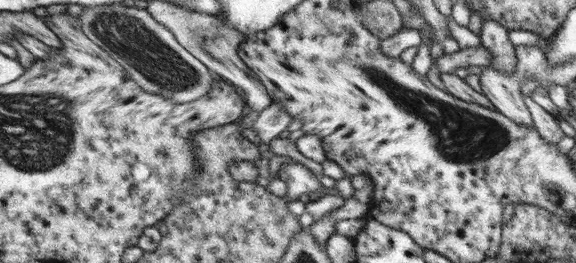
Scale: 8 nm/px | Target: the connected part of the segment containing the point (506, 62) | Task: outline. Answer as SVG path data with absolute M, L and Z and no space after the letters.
M485 19L479 38L481 38L481 45L491 51L493 57L491 67L506 76L515 74L517 58L515 46L509 40L509 31L499 21Z

